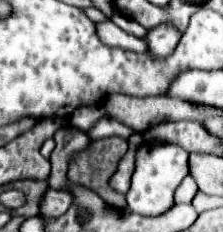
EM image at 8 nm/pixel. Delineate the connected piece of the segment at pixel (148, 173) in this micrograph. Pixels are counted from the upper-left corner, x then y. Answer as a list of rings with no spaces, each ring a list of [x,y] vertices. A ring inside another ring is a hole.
[[[142,144],[136,152],[136,172],[130,192],[126,194],[128,208],[142,216],[160,216],[174,206],[174,192],[188,176],[188,156],[174,144]]]

